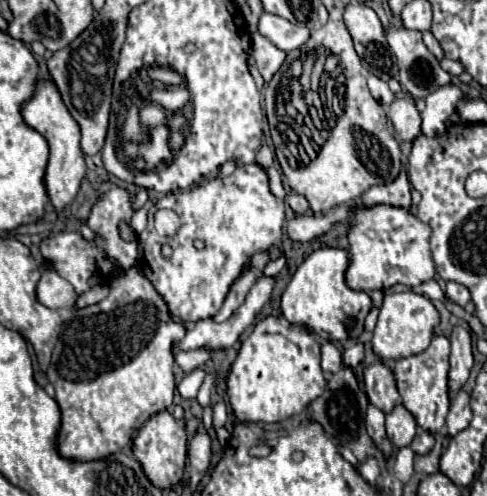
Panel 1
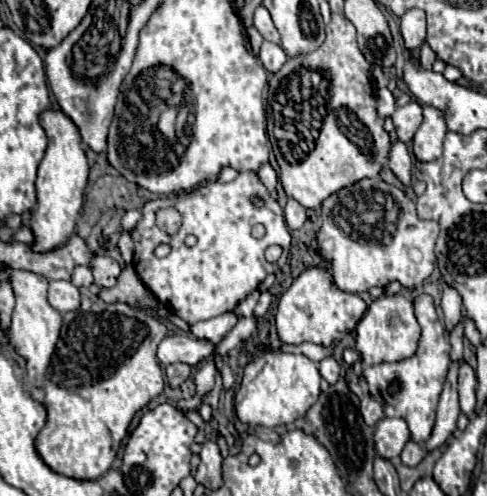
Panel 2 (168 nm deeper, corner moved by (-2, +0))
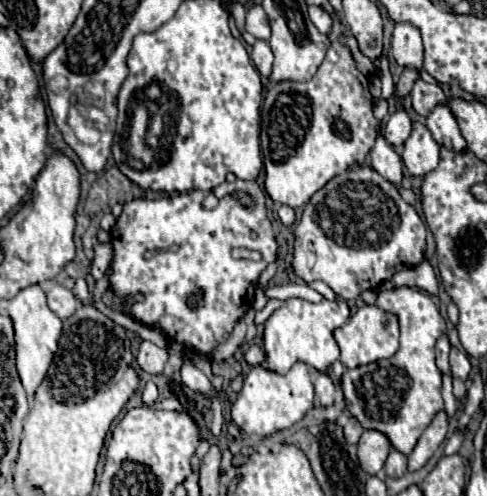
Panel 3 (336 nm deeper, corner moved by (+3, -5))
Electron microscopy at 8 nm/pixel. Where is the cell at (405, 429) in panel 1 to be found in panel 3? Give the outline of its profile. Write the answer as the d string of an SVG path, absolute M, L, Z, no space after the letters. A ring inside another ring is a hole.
M365 430L357 442L359 466L367 476L375 476L383 470L387 454L391 452L389 440L377 430Z

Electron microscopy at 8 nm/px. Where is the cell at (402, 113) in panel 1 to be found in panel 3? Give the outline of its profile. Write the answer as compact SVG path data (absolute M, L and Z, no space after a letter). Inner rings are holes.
M397 108L397 110L389 116L389 120L385 122L385 132L383 132L383 136L385 136L385 140L387 140L391 146L399 148L399 146L405 144L405 140L409 138L409 134L411 134L411 118L407 116L407 112L405 112L403 108Z

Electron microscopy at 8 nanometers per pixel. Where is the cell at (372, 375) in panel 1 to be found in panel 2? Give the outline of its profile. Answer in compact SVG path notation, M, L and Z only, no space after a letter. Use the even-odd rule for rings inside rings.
M370 393L362 395L360 413L362 413L362 417L364 417L364 421L366 421L368 425L374 425L376 421L380 421L380 419L384 417L382 403L380 403L380 401L376 401L376 397L374 397L374 395L370 395Z

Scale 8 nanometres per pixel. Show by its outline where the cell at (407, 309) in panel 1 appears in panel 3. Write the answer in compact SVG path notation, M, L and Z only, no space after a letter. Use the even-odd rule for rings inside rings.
M361 306L347 324L333 330L333 338L339 344L341 350L341 362L345 368L357 368L361 364L369 364L381 358L391 358L399 350L399 326L397 318L393 314L385 314L381 308L373 306Z

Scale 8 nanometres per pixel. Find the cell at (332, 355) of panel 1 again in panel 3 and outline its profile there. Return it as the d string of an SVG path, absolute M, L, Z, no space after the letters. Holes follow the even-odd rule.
M319 374L315 380L315 394L321 402L321 406L331 406L333 396L335 396L335 386L327 374Z

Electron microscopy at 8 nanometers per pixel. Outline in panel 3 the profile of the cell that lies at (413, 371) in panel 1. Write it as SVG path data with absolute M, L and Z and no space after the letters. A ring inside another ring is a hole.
M401 286L383 290L377 294L375 304L397 316L401 330L399 350L387 360L377 360L349 370L353 394L351 390L347 392L345 408L365 430L383 432L391 446L407 456L415 448L421 432L431 424L433 416L443 410L441 372L435 366L435 344L437 338L445 334L445 320L435 302L417 288Z

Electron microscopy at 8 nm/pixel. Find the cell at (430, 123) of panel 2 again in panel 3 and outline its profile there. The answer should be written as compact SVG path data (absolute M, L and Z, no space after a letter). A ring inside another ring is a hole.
M421 122L413 124L413 132L405 142L403 164L411 176L423 178L437 168L439 162L439 144L429 134L427 126Z

